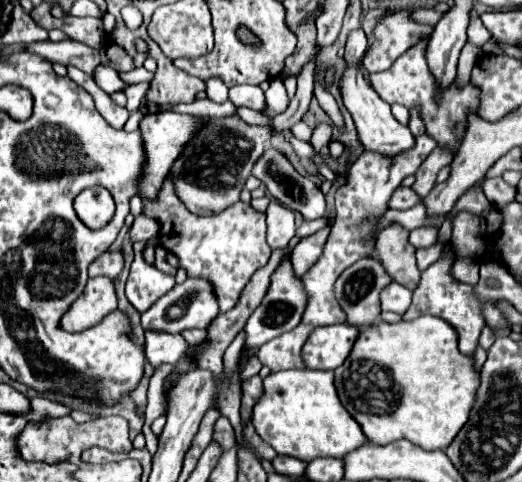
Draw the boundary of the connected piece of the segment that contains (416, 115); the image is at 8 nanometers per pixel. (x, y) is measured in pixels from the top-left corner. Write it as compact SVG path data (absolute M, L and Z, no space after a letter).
M410 110L410 124L408 128L412 130L414 136L422 136L425 133L425 124L420 120L420 112L418 110Z

